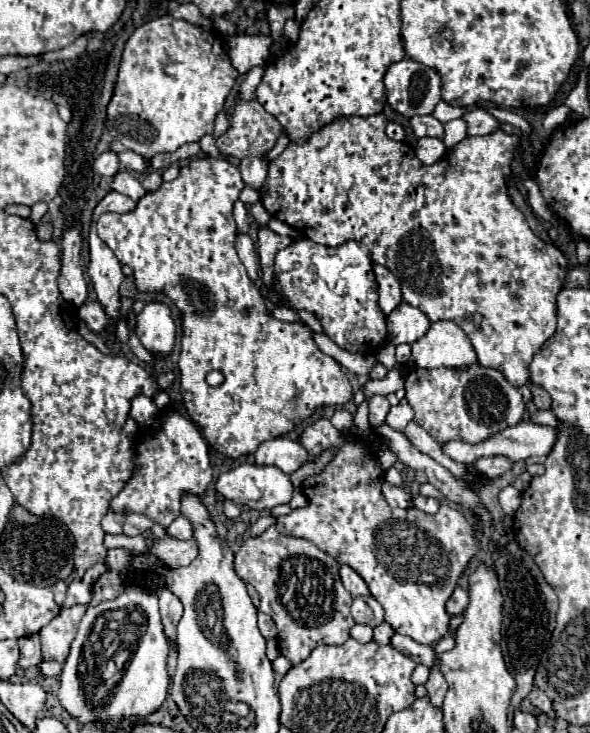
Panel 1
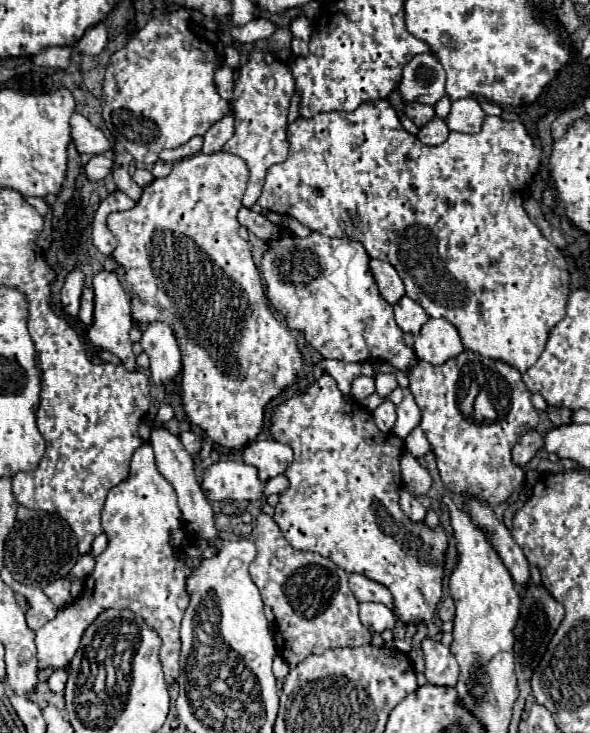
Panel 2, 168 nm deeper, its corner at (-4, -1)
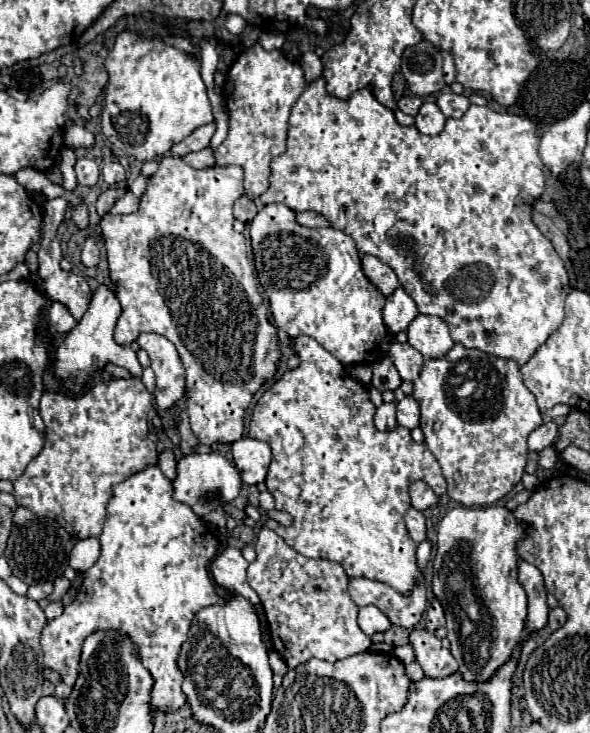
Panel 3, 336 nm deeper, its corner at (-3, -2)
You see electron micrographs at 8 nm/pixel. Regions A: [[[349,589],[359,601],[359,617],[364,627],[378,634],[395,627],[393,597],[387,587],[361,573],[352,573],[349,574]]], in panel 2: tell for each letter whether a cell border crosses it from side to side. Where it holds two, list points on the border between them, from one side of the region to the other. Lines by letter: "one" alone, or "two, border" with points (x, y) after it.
A: two, border (359, 602), (381, 602), (391, 610)

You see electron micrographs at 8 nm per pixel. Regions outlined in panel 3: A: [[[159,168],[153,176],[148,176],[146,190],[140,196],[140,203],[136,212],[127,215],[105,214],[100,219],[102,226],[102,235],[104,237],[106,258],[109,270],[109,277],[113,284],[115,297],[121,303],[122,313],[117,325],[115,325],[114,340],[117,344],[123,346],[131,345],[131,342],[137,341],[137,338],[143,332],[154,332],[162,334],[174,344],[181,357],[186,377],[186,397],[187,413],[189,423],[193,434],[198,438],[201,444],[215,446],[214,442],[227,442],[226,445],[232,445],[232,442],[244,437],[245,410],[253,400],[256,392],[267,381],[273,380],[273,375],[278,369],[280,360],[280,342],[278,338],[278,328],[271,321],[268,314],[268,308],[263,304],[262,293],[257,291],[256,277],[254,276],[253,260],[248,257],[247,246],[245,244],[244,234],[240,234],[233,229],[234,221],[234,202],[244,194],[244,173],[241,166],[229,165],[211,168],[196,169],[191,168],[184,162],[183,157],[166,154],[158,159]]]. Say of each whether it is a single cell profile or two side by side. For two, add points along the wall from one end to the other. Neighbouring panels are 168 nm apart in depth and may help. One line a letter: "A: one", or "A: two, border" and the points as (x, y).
A: one

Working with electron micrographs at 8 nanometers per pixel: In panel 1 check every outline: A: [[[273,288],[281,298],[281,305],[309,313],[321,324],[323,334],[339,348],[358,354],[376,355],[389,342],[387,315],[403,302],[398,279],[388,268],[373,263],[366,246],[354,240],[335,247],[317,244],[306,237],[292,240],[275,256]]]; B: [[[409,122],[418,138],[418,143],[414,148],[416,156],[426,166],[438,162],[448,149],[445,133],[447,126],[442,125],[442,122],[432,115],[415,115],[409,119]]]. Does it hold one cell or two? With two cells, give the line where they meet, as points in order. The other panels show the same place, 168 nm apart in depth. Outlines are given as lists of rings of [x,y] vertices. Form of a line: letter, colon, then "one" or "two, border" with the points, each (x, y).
A: two, border (373, 263), (372, 271), (377, 285), (377, 304), (386, 315)
B: two, border (418, 139), (426, 135), (432, 135), (445, 140)

